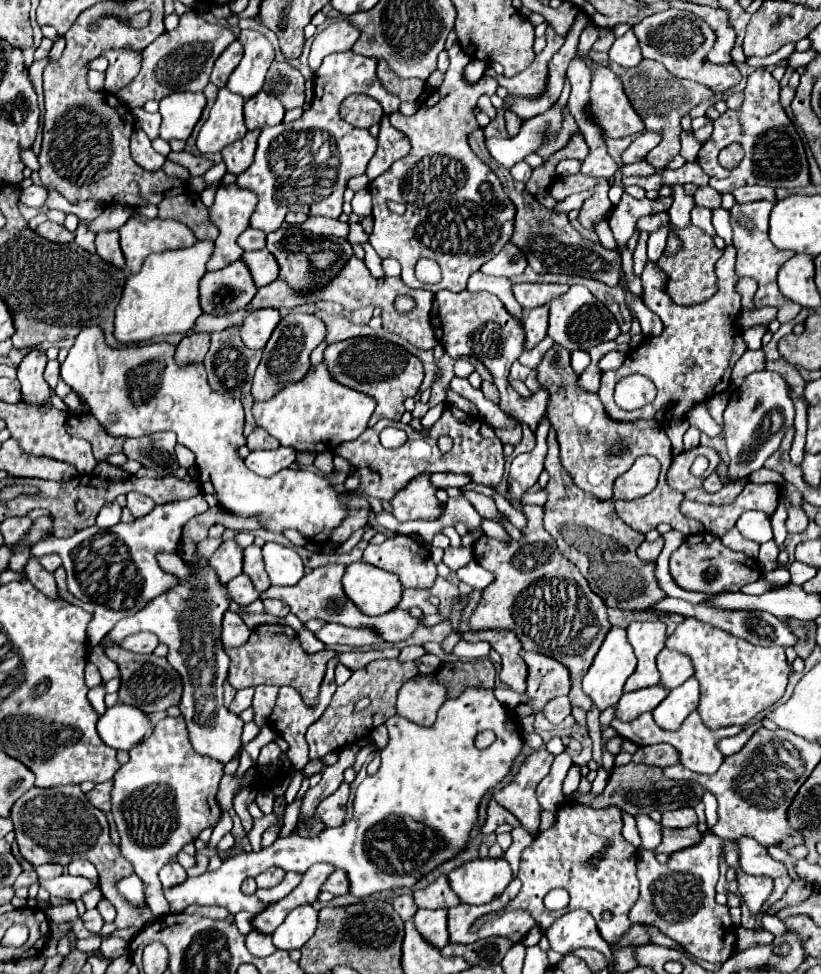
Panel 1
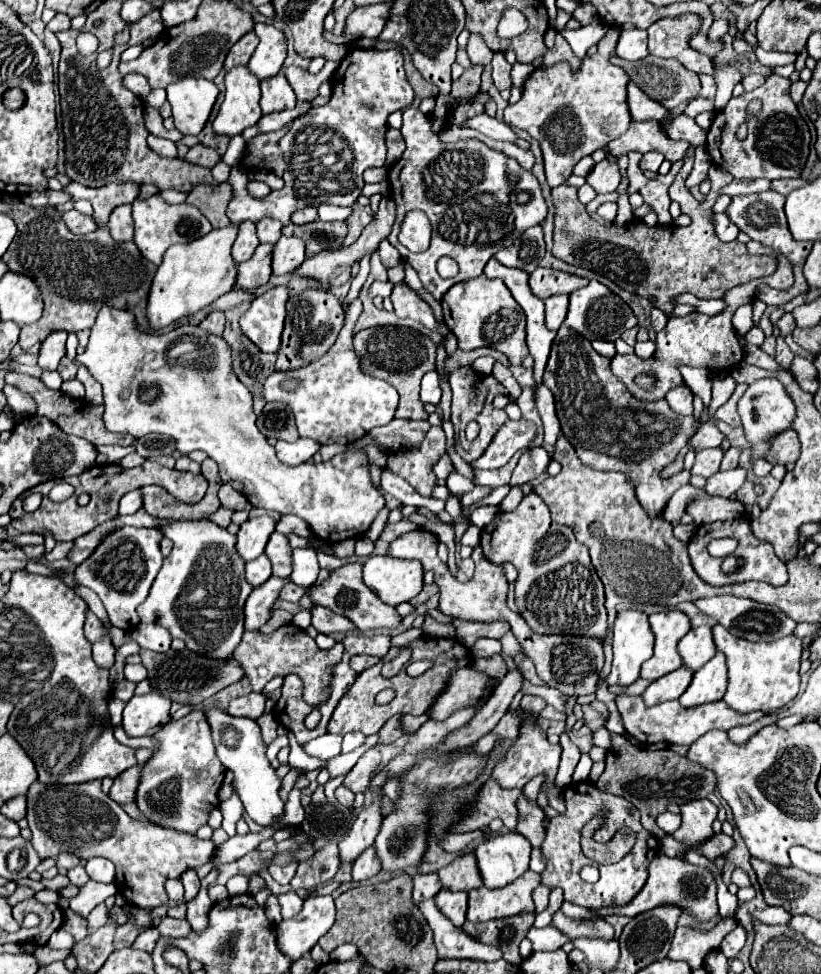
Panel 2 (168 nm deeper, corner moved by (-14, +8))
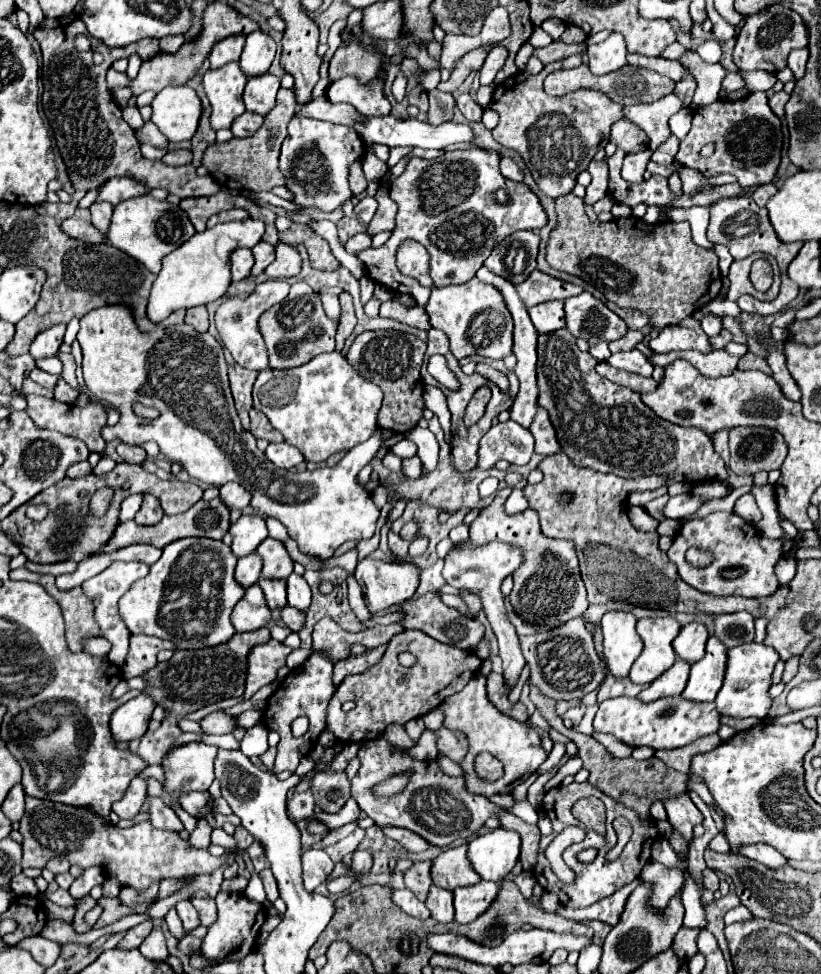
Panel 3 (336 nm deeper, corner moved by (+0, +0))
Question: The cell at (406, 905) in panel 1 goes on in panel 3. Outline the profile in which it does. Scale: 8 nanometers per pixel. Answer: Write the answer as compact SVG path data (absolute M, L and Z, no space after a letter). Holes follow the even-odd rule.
M416 862L410 866L410 870L406 870L404 874L404 882L406 888L418 898L418 900L426 900L428 890L432 886L432 878L430 878L430 866L432 862Z

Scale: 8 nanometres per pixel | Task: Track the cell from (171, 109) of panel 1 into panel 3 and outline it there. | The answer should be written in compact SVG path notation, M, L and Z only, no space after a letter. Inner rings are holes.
M168 86L152 100L152 122L170 142L190 140L196 132L202 106L190 86Z

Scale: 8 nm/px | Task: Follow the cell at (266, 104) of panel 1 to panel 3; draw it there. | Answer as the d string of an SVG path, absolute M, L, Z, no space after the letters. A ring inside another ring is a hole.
M264 74L264 76L250 78L244 90L246 110L266 116L276 106L278 88L280 88L280 80L276 76Z

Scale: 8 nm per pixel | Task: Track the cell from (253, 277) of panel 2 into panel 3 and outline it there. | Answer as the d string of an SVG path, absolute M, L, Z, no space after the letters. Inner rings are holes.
M260 242L252 248L252 254L254 254L254 266L252 266L252 272L250 272L250 278L256 278L260 276L266 266L274 260L274 246L266 244L266 242Z

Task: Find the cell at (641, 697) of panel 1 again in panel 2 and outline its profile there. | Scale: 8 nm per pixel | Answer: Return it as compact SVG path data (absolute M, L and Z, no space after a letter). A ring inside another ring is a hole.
M682 666L682 668L674 670L674 672L658 678L658 680L652 682L652 684L646 688L646 692L642 694L644 702L646 702L648 706L654 706L654 704L658 704L658 702L666 702L666 700L676 700L676 698L680 698L680 696L684 694L684 690L688 688L688 684L692 682L692 674L694 674L694 672L692 672L690 668Z

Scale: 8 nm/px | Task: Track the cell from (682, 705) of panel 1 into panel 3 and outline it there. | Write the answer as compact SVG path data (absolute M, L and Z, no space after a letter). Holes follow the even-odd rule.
M710 636L706 644L706 656L690 668L690 678L682 692L682 698L692 702L714 702L722 686L724 668L726 648L720 644L720 640L716 640L716 636Z

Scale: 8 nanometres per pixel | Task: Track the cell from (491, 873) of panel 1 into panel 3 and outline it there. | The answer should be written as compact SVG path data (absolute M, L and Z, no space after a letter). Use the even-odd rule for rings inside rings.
M496 828L468 844L468 860L482 880L500 882L518 862L520 838L512 830Z

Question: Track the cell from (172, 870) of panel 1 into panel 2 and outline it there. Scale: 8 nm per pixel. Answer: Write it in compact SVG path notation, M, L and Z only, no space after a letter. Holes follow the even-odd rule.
M186 870L182 874L182 884L184 884L184 890L186 890L186 902L194 900L198 890L200 890L200 878L196 876L196 870Z

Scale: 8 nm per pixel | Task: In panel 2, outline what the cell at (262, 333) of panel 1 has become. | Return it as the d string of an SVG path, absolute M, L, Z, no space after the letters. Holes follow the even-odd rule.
M276 286L258 296L240 316L240 328L262 352L278 352L286 316L288 286Z

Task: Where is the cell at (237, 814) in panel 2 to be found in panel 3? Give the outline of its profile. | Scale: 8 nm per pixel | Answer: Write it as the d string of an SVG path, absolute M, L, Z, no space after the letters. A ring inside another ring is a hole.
M215 828L211 833L211 843L220 844L226 850L236 850L236 842L231 835L227 834L222 828Z

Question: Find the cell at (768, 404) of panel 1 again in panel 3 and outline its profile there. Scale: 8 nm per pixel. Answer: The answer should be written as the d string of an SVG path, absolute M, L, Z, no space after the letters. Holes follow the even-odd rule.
M684 492L678 496L672 496L670 502L664 508L664 516L670 520L678 520L682 516L692 516L700 506L704 504L704 500L692 492Z

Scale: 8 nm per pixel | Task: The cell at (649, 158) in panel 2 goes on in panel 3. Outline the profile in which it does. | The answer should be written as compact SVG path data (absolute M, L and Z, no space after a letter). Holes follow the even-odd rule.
M642 150L636 154L628 154L624 158L624 166L622 166L622 178L626 182L644 182L644 172L646 172L646 164L652 156L652 150Z

